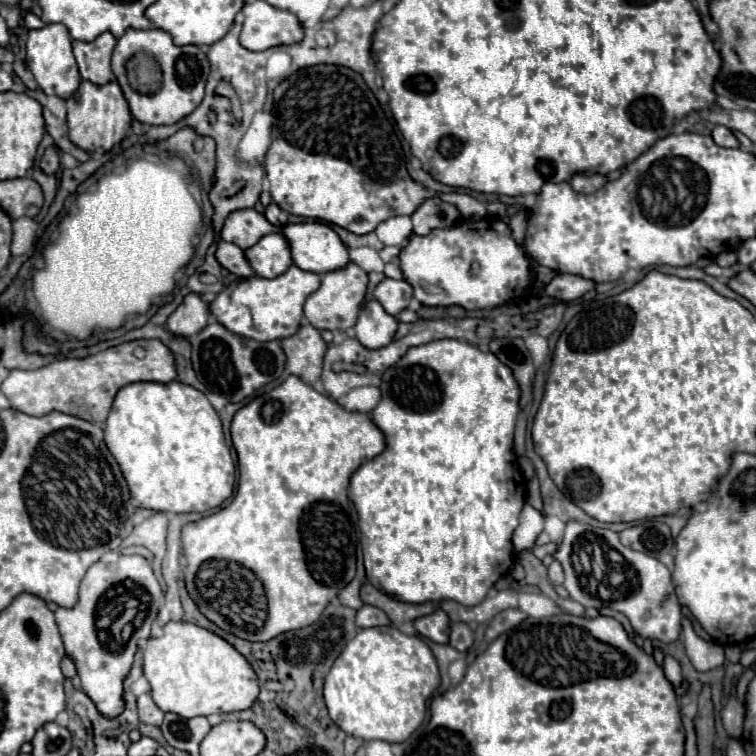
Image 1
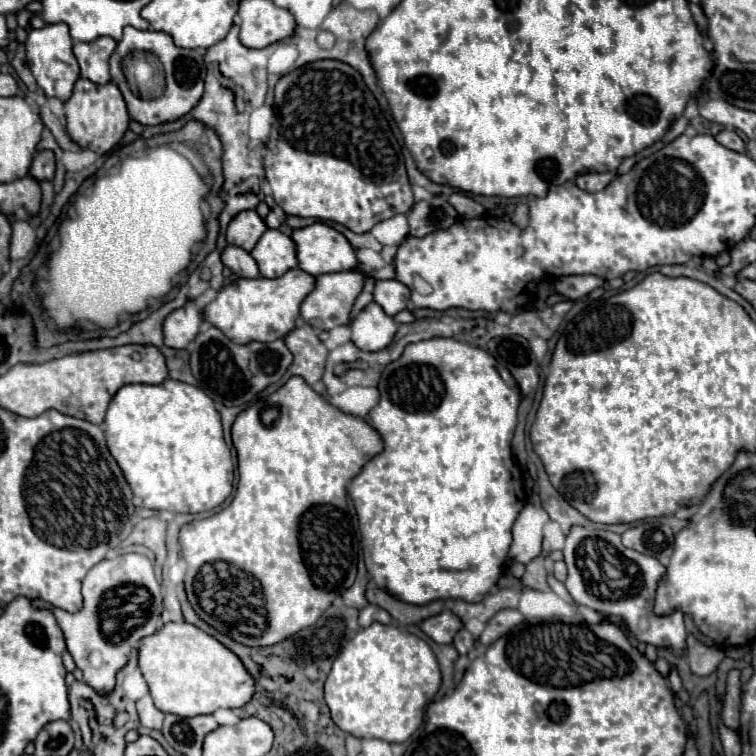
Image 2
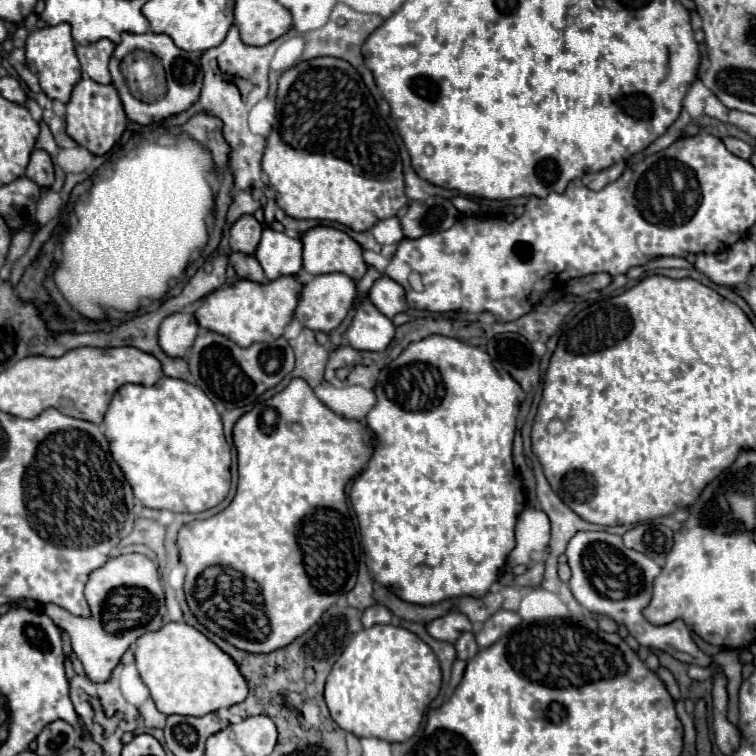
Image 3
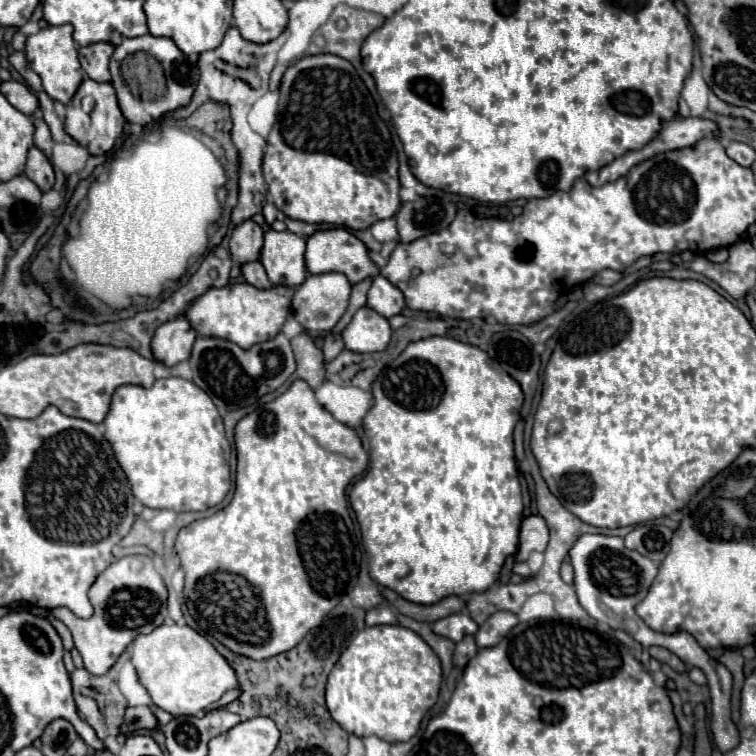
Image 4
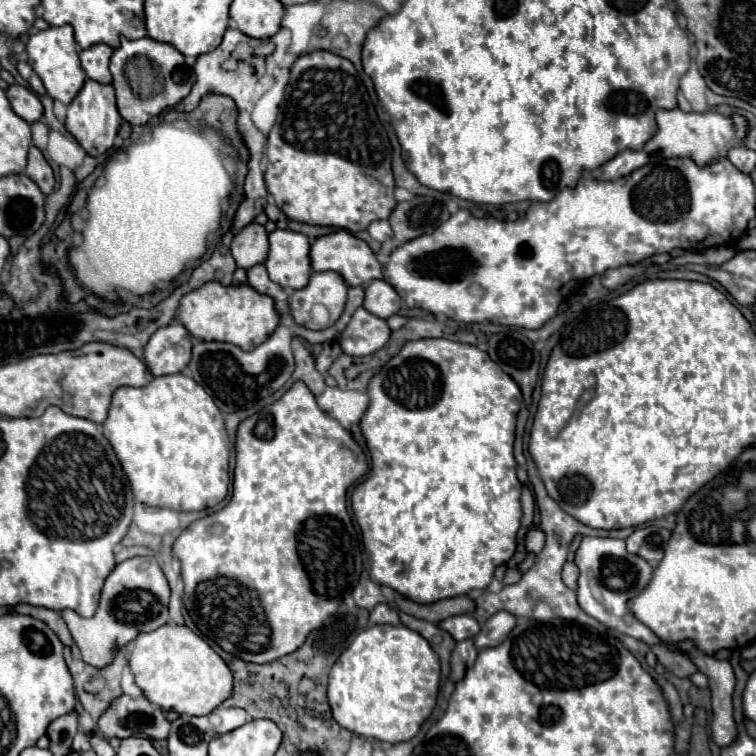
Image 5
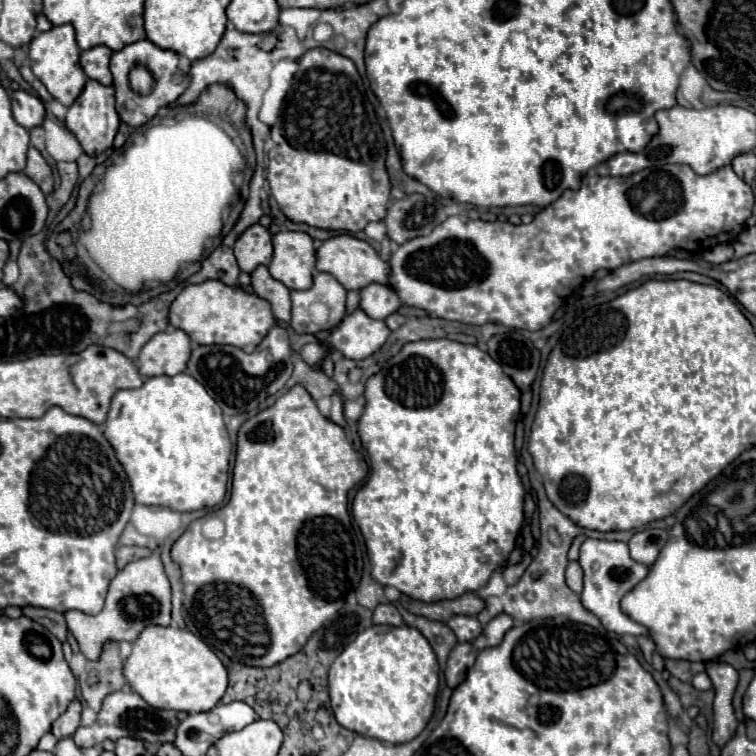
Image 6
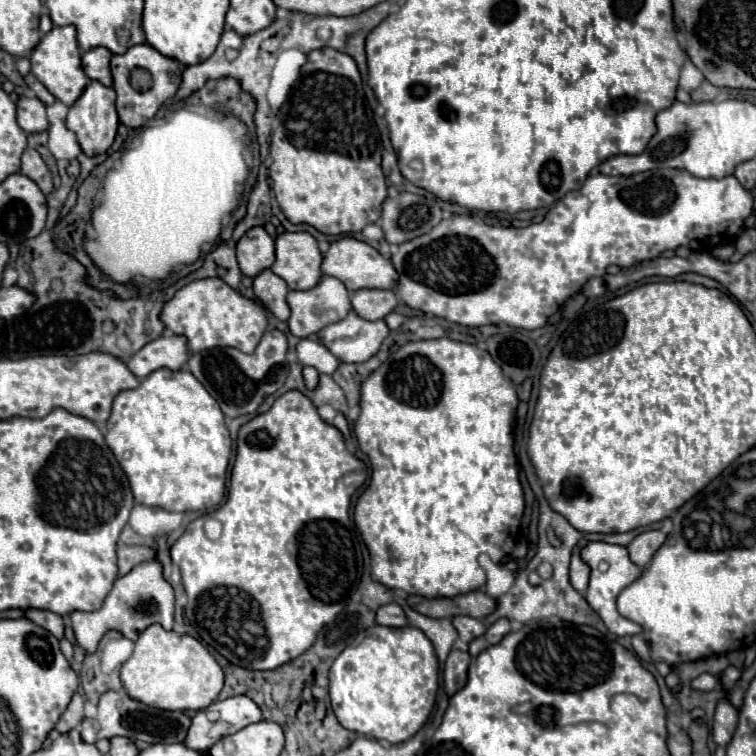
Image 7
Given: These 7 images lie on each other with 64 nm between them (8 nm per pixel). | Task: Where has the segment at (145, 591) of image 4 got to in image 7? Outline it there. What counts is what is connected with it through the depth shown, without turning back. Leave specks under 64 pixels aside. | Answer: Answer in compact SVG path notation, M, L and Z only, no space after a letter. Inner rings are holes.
M158 560L142 562L132 572L118 578L100 610L72 614L72 628L74 628L76 640L88 654L92 654L98 648L100 638L110 628L122 632L130 640L136 640L138 634L152 624L160 624L166 630L172 630L172 624L174 624L174 592L172 592L172 586L164 580L162 566Z

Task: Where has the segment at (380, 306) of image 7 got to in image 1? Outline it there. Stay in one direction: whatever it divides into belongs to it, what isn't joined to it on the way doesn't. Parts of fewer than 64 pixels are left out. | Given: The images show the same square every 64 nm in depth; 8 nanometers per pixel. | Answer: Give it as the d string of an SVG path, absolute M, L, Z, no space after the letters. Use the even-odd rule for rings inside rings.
M384 278L376 290L374 290L374 298L384 306L384 310L392 316L396 316L398 312L402 312L408 302L412 300L412 286L406 280L392 280L392 278Z

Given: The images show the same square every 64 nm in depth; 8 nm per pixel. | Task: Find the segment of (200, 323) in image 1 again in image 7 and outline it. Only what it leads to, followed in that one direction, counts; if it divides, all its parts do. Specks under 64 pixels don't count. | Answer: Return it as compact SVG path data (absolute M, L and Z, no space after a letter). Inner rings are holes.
M166 334L148 342L126 362L126 366L136 378L144 378L148 376L148 372L154 372L156 368L180 370L182 364L188 360L188 356L190 352L184 336Z

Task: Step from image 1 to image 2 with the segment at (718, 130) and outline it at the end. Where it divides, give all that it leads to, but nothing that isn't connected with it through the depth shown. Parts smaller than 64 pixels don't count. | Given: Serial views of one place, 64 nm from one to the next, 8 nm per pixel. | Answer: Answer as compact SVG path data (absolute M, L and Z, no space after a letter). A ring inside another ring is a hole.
M724 130L724 132L720 132L720 134L716 136L716 140L718 140L722 146L726 146L726 148L730 148L730 150L734 150L734 152L746 154L746 142L744 142L734 130Z

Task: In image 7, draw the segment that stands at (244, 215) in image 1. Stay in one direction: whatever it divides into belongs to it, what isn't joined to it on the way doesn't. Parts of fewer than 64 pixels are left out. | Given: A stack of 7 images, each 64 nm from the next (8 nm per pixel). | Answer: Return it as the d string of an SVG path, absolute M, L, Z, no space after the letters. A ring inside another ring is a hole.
M250 228L236 246L238 254L238 264L244 276L256 278L262 270L270 268L276 260L274 256L274 240L272 236L262 228Z

